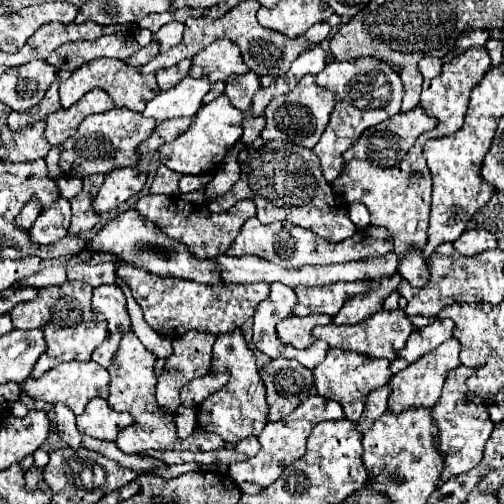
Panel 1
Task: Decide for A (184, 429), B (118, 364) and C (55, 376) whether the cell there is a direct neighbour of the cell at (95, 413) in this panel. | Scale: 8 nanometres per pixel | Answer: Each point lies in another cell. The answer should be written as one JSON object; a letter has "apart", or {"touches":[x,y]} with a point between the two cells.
{"A":"apart","B":{"touches":[120,411]},"C":{"touches":[84,409]}}

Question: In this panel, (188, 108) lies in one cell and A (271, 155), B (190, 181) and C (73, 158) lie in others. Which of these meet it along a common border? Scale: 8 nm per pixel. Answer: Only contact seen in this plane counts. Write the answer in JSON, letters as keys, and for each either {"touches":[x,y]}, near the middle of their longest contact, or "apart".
{"A":"apart","B":"apart","C":{"touches":[149,117]}}

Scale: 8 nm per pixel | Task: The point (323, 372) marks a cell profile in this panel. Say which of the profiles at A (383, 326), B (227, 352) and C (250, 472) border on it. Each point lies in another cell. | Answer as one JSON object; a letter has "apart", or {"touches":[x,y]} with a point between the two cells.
{"A":{"touches":[361,354]},"B":"apart","C":{"touches":[332,400]}}

